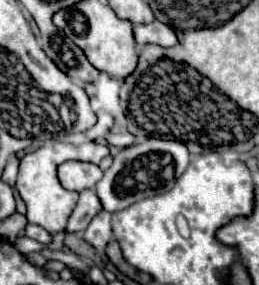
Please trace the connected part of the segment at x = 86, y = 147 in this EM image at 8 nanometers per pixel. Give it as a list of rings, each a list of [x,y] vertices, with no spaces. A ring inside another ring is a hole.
[[[51,142],[47,146],[37,148],[35,152],[27,154],[25,158],[21,158],[19,176],[17,176],[17,192],[27,206],[27,220],[31,224],[43,226],[51,234],[57,234],[59,230],[63,230],[77,204],[79,194],[63,190],[63,186],[59,184],[59,178],[57,178],[57,166],[63,160],[83,160],[83,162],[99,164],[105,156],[109,156],[109,146],[105,146],[105,144],[85,142],[85,144],[77,146],[77,144],[65,144],[65,142]]]

